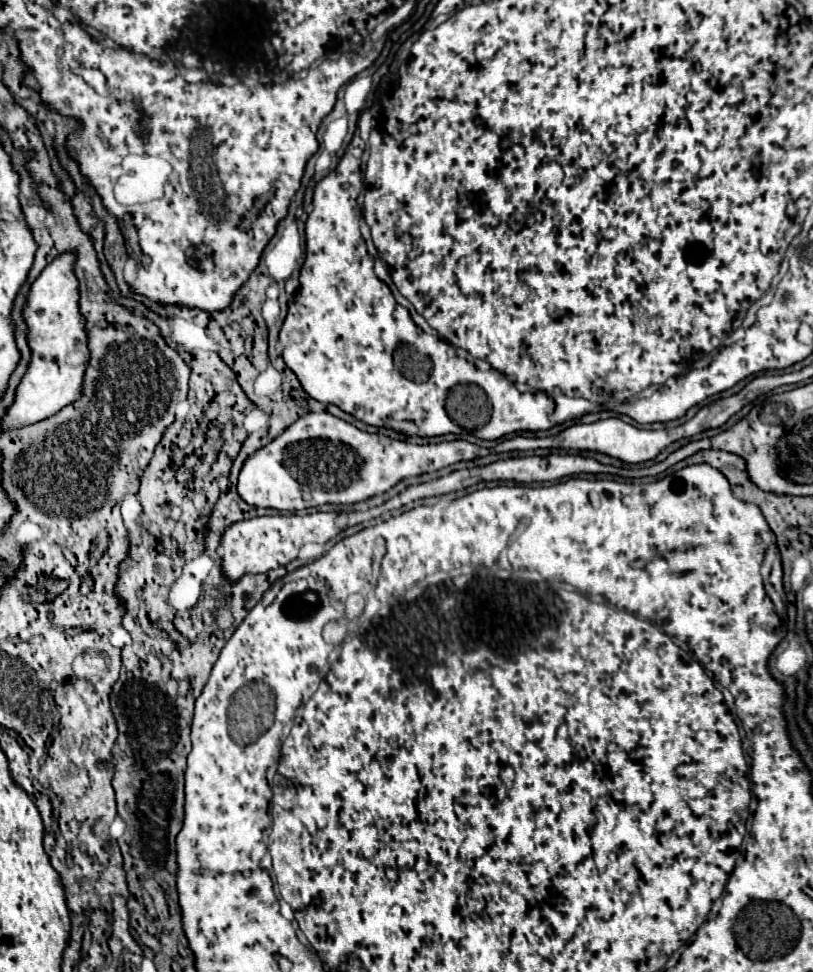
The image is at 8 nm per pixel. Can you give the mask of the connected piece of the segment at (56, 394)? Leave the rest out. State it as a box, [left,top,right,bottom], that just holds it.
[2,253,90,429]

